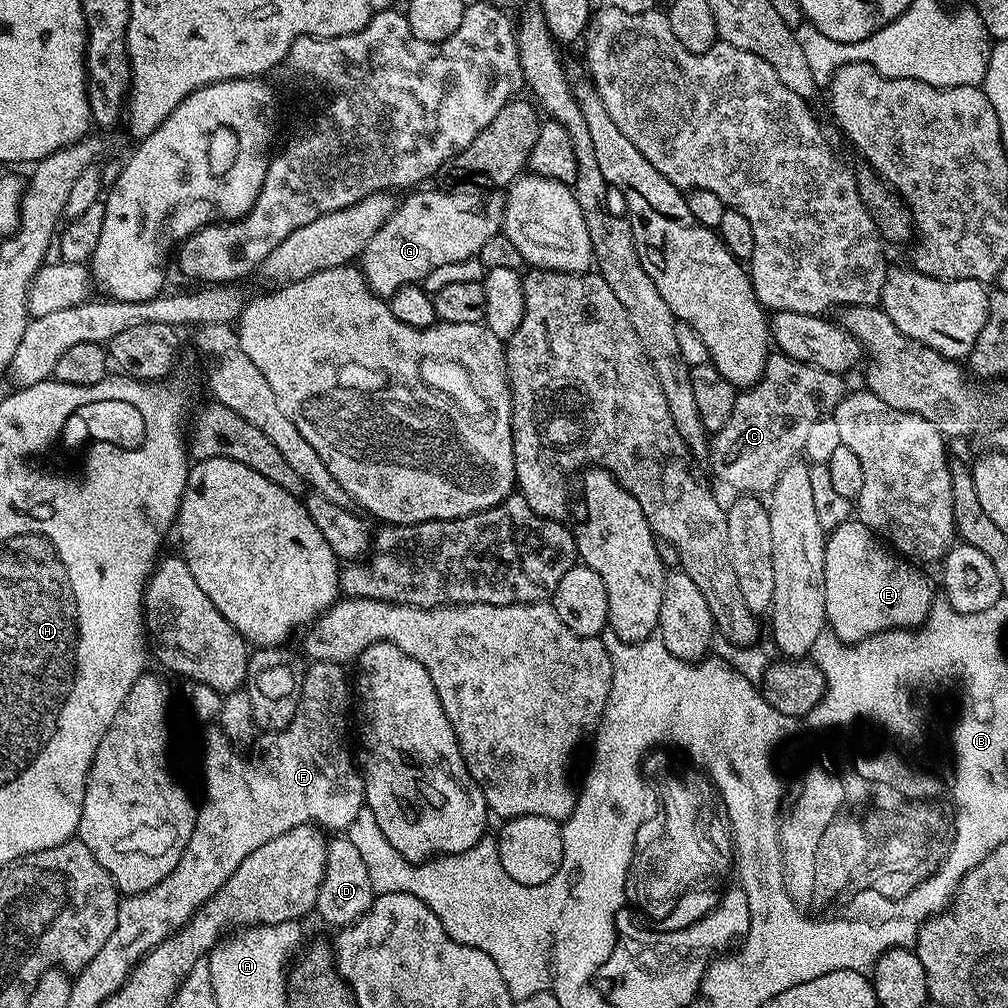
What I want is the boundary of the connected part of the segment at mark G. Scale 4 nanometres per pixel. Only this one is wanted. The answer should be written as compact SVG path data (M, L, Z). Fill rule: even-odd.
M427 188L413 191L416 193L406 197L404 201L401 199L392 217L364 247L362 271L373 293L381 298L393 296L406 284L423 282L430 270L438 270L438 266L446 266L446 262L462 262L479 257L484 243L490 242L490 238L494 238L501 231L505 197L496 193L499 191L483 192L480 188L456 188L453 192L439 192L436 188Z

